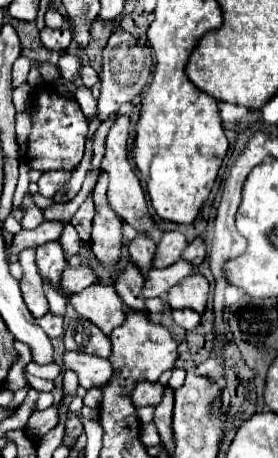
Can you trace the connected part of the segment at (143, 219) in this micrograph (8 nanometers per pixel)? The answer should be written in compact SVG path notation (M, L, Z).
M119 114L115 118L109 134L107 134L107 144L105 144L107 150L105 150L105 156L103 156L103 162L101 162L101 170L105 170L109 174L107 198L109 198L111 208L117 212L117 216L123 222L131 224L141 234L151 234L151 230L157 230L157 224L151 220L151 216L147 212L147 202L145 202L141 182L133 172L133 164L131 164L131 158L127 154L127 138L129 138L129 116Z

